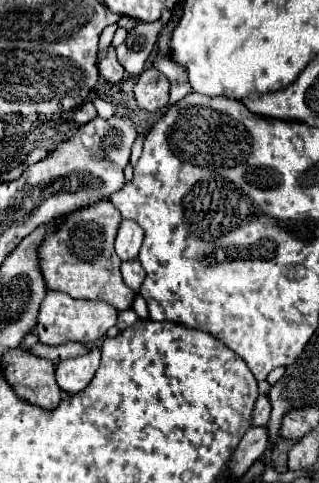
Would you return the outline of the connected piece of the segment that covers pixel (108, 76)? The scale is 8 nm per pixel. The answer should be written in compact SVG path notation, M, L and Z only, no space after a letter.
M108 51L108 53L104 55L104 59L100 61L98 69L100 69L100 75L102 75L106 81L110 81L110 83L118 83L118 81L124 79L124 67L118 63L114 51Z

